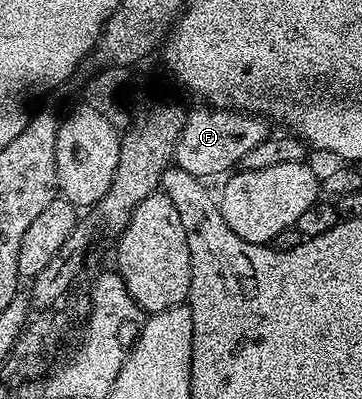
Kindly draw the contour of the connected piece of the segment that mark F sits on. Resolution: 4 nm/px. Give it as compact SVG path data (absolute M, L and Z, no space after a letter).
M199 107L203 109L190 110L187 113L185 127L179 132L174 168L187 171L189 175L200 179L215 177L218 173L227 175L232 172L261 143L268 137L268 122L258 115L252 115L238 109L217 109L214 107Z

